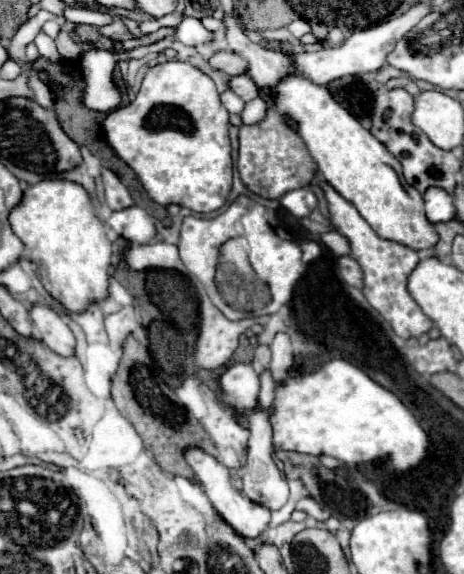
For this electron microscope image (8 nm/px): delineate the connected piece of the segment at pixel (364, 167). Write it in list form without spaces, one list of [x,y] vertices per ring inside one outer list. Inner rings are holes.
[[[290,76],[284,78],[274,92],[274,106],[280,114],[298,122],[298,136],[318,164],[322,178],[356,206],[380,238],[414,250],[430,250],[438,244],[440,236],[424,214],[422,194],[404,180],[394,154],[362,128],[362,124],[332,98],[328,88],[314,86],[302,76]]]

